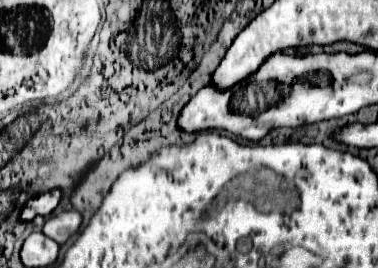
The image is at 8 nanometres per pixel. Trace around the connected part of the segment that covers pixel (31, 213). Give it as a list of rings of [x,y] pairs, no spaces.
[[[51,189],[47,193],[39,193],[37,197],[33,197],[31,201],[25,203],[25,207],[19,213],[19,219],[21,221],[33,221],[35,215],[45,215],[47,217],[47,215],[53,213],[53,209],[57,207],[59,199],[61,199],[61,191],[59,189]]]

